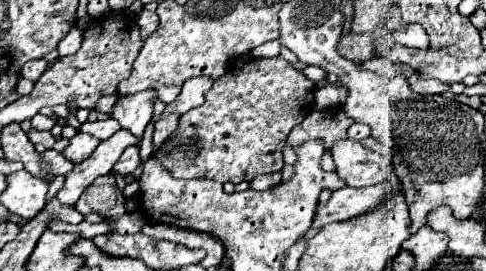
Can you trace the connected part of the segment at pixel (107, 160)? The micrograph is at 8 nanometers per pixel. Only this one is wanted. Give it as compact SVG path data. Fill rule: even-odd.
M119 129L115 135L101 141L91 157L87 157L83 163L77 163L73 171L65 175L65 185L57 193L59 201L67 205L75 205L79 195L85 191L85 187L89 187L97 177L109 175L113 165L125 151L125 147L137 143L141 143L141 137L133 135L127 129Z

